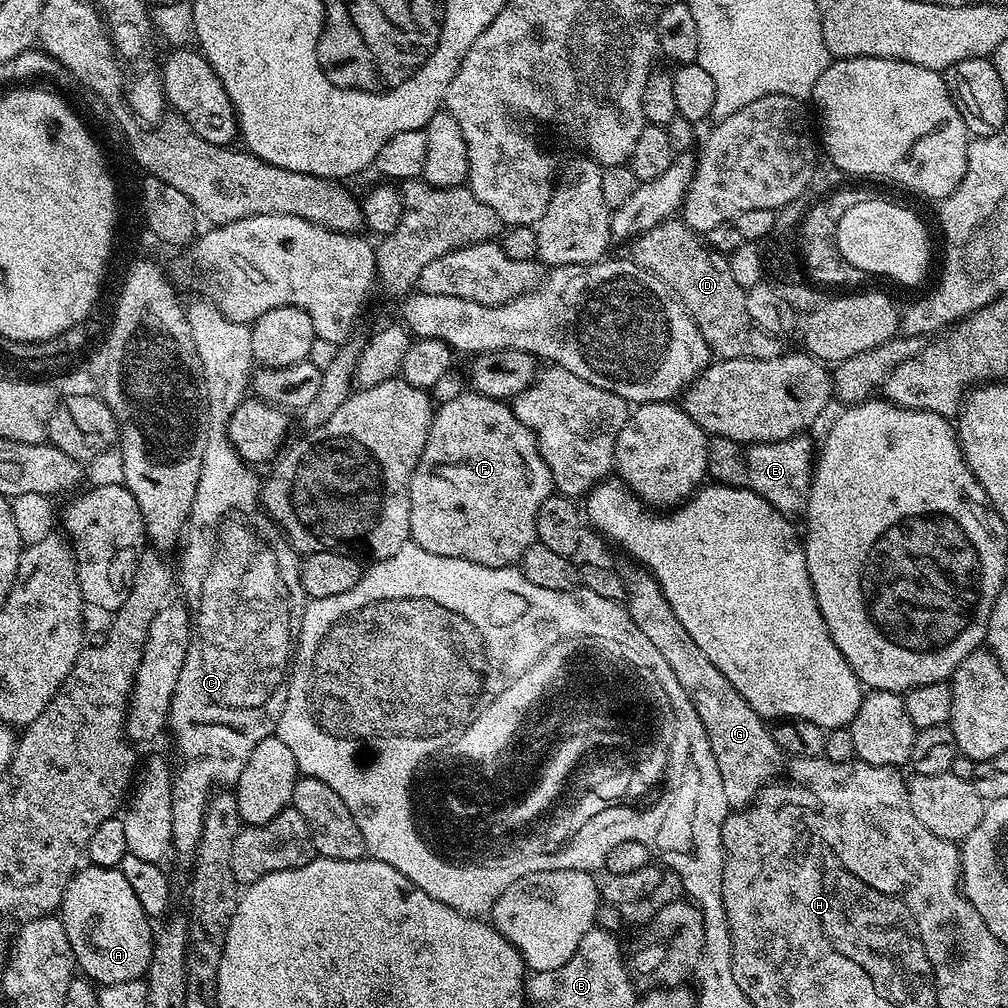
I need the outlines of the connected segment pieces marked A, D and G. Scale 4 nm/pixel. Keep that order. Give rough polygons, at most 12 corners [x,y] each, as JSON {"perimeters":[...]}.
{"perimeters":[[[81,867],[58,917],[103,986],[147,973],[154,928],[119,868]],[[683,219],[630,259],[694,318],[713,357],[769,360],[781,341],[746,311],[728,256]],[[623,569],[634,626],[702,718],[729,809],[777,779],[765,717],[702,654],[651,572]]]}

